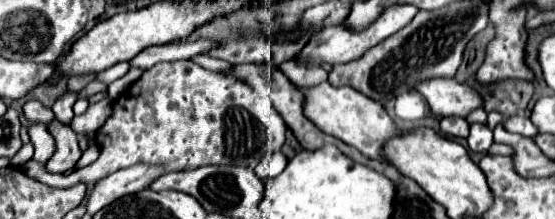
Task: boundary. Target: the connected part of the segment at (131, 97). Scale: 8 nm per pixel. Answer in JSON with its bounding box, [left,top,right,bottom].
[25,61,287,189]

